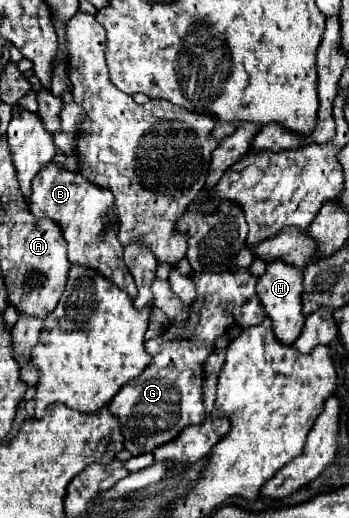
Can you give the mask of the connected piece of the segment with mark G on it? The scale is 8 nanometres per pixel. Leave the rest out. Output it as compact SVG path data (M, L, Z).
M233 268L233 270L221 272L221 274L193 272L191 280L195 284L197 298L189 306L189 318L185 322L173 322L161 336L147 340L145 348L153 356L151 364L137 378L133 378L125 386L121 386L121 390L115 394L115 398L109 404L111 412L115 412L115 416L121 418L121 428L123 428L123 436L125 436L125 448L133 456L151 452L157 446L171 442L185 426L203 422L203 418L205 418L203 396L201 396L203 376L205 376L203 362L215 350L217 336L225 334L227 328L231 328L231 326L241 326L241 328L257 326L265 318L263 304L261 304L257 292L255 292L255 286L257 286L259 278L255 274L251 274L249 268Z

